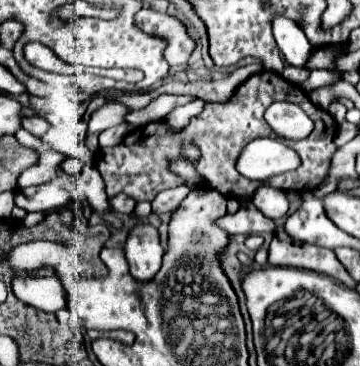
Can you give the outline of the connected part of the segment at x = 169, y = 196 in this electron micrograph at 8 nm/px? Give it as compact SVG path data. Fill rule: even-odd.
M185 185L175 187L175 189L165 189L153 199L153 213L173 213L173 195L187 195L189 189Z

